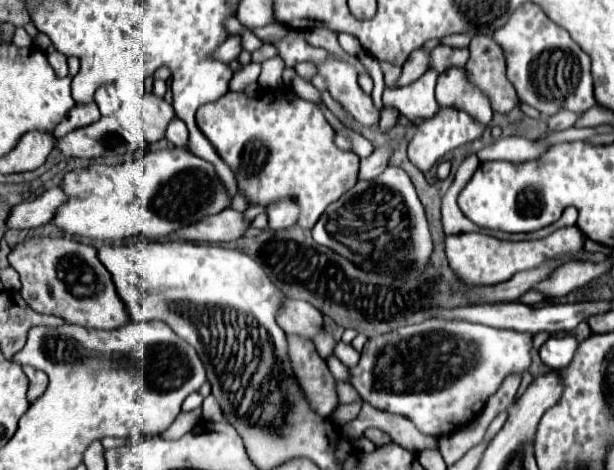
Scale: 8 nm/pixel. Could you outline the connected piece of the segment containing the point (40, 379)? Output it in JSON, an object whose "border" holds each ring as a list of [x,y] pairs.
{"border":[[[24,365],[22,371],[26,373],[28,381],[30,381],[30,389],[28,389],[28,401],[34,403],[34,399],[38,399],[38,395],[42,395],[42,391],[46,391],[48,387],[48,375],[44,375],[42,371]]]}

